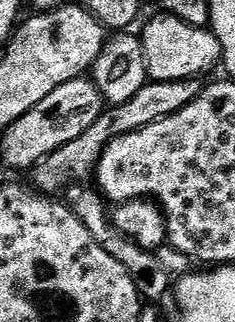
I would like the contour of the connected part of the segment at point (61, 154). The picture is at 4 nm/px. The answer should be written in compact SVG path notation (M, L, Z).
M200 77L167 80L166 82L146 81L145 86L139 88L139 92L135 92L135 96L131 96L131 100L118 106L109 106L101 113L99 120L95 120L95 124L81 136L71 140L70 143L63 144L53 154L42 158L32 171L32 185L42 194L57 196L60 195L61 189L64 191L70 184L81 184L92 179L97 168L97 161L103 156L103 152L114 138L141 130L147 124L158 122L187 108L187 104L191 104L201 95L202 89L203 82Z

